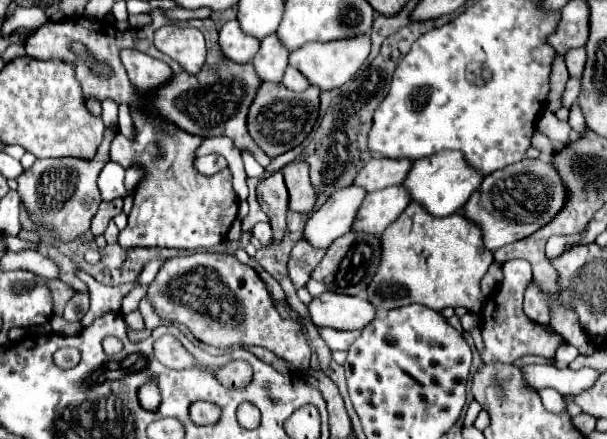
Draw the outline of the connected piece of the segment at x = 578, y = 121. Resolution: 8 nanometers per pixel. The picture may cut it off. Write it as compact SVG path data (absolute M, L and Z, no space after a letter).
M574 103L572 107L570 107L570 119L568 119L568 123L570 123L570 127L572 127L572 131L574 131L574 135L576 137L580 137L580 133L584 131L584 115L582 115L582 111L580 111L580 107L578 107L578 103Z

